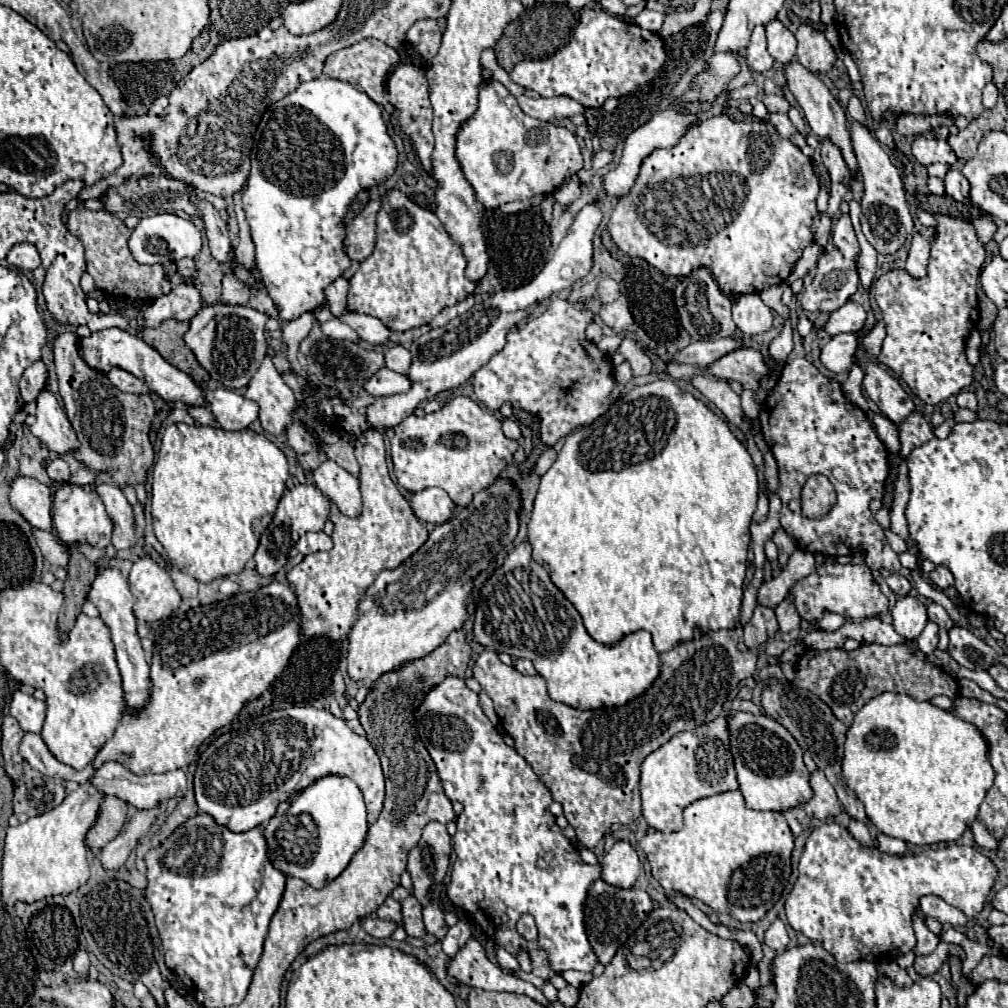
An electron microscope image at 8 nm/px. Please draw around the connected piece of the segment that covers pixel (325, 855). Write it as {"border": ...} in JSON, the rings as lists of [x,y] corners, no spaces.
{"border":[[[326,775],[306,787],[282,817],[272,817],[264,829],[270,861],[288,877],[300,877],[320,889],[336,879],[362,849],[368,835],[362,791],[350,777]]]}

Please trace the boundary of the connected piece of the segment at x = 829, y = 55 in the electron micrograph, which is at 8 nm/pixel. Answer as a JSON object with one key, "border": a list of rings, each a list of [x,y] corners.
{"border":[[[800,25],[796,31],[798,61],[812,73],[828,73],[836,63],[836,53],[822,31]]]}

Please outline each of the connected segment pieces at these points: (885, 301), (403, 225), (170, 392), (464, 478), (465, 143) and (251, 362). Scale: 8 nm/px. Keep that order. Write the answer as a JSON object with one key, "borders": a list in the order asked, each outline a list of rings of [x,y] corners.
{"borders":[[[[938,219],[936,241],[932,243],[928,275],[924,279],[914,279],[906,271],[890,271],[874,281],[874,297],[882,309],[888,331],[878,361],[900,375],[912,393],[928,405],[936,405],[952,395],[958,395],[972,383],[972,365],[966,361],[964,345],[978,323],[976,291],[982,263],[984,247],[976,237],[974,227],[962,219]]],[[[388,189],[380,201],[382,205],[376,215],[376,245],[372,255],[360,263],[360,269],[350,279],[348,311],[372,315],[380,319],[390,331],[400,333],[430,323],[444,307],[456,305],[474,293],[478,283],[466,279],[466,257],[462,255],[458,243],[446,235],[446,229],[432,211],[418,207],[398,189]]],[[[104,329],[104,331],[92,333],[92,337],[80,341],[80,355],[92,369],[96,369],[100,373],[108,373],[112,367],[120,367],[120,369],[136,375],[138,379],[142,379],[148,385],[150,393],[154,393],[156,397],[160,397],[168,403],[184,403],[186,407],[206,407],[206,393],[190,375],[186,375],[178,367],[164,361],[156,349],[146,345],[140,337],[130,335],[128,331]]],[[[454,397],[440,411],[424,417],[406,417],[394,427],[394,437],[390,441],[394,475],[404,489],[414,493],[440,487],[458,507],[468,507],[478,491],[490,487],[512,461],[516,449],[518,443],[504,437],[502,421],[482,411],[478,403],[468,397]]],[[[482,67],[478,109],[456,133],[456,159],[466,181],[474,189],[476,201],[482,203],[486,209],[496,209],[510,201],[524,201],[538,193],[552,193],[566,177],[578,173],[584,167],[576,137],[566,127],[560,127],[556,123],[544,123],[526,115],[520,109],[516,97],[498,79],[494,79],[488,67]]],[[[206,305],[192,317],[184,341],[212,379],[220,381],[228,389],[240,389],[248,385],[266,355],[266,337],[262,331],[266,321],[268,317],[264,313],[246,305]]]]}

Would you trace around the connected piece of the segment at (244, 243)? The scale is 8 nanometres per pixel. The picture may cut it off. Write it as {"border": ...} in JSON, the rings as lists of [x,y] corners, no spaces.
{"border":[[[242,191],[234,193],[234,209],[236,209],[236,217],[238,217],[238,225],[240,225],[240,243],[234,249],[234,259],[238,259],[238,263],[242,263],[242,267],[252,267],[254,263],[254,243],[250,239],[250,229],[248,229],[248,221],[244,219],[246,213],[242,209]]]}

